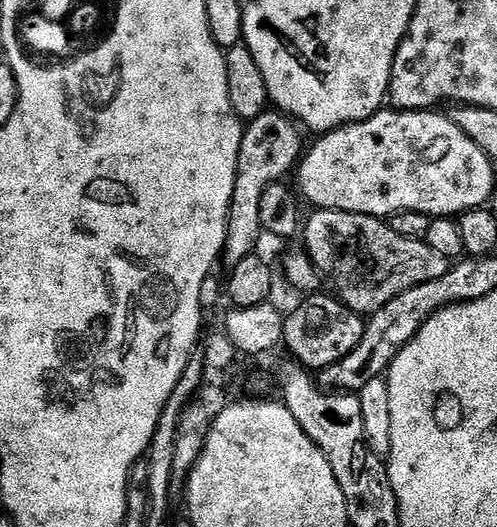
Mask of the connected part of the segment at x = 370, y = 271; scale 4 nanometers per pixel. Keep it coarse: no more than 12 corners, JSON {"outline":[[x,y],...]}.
{"outline":[[316,210],[303,251],[352,312],[448,272],[383,219]]}

